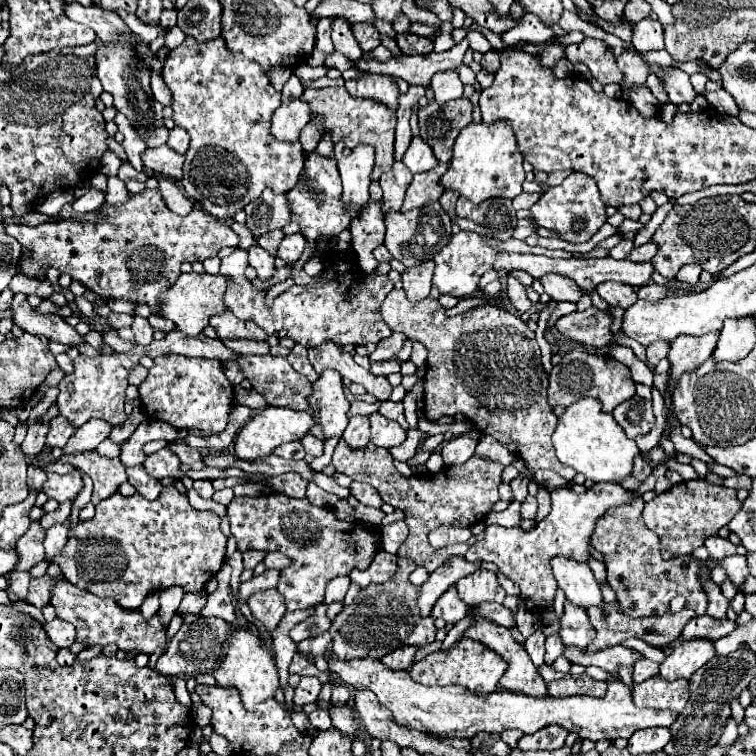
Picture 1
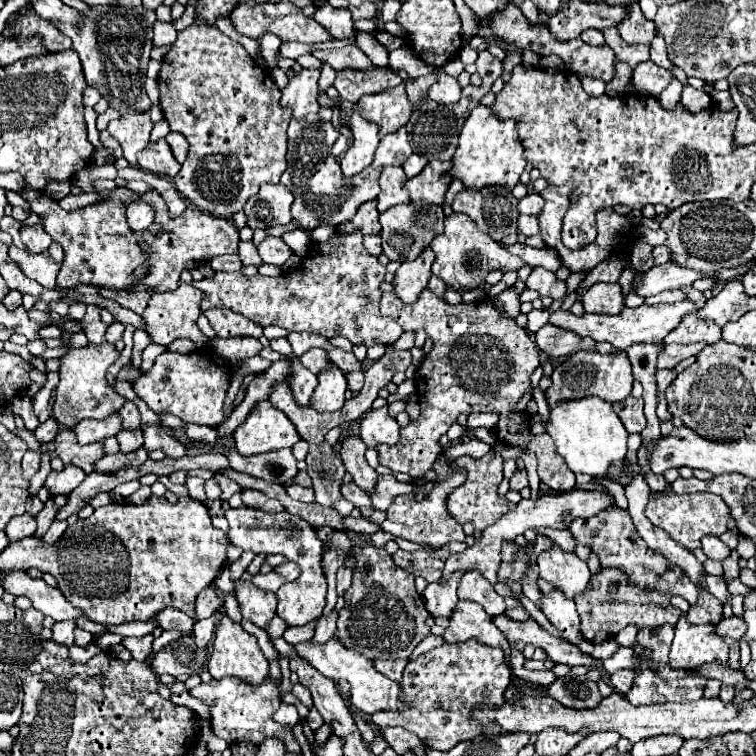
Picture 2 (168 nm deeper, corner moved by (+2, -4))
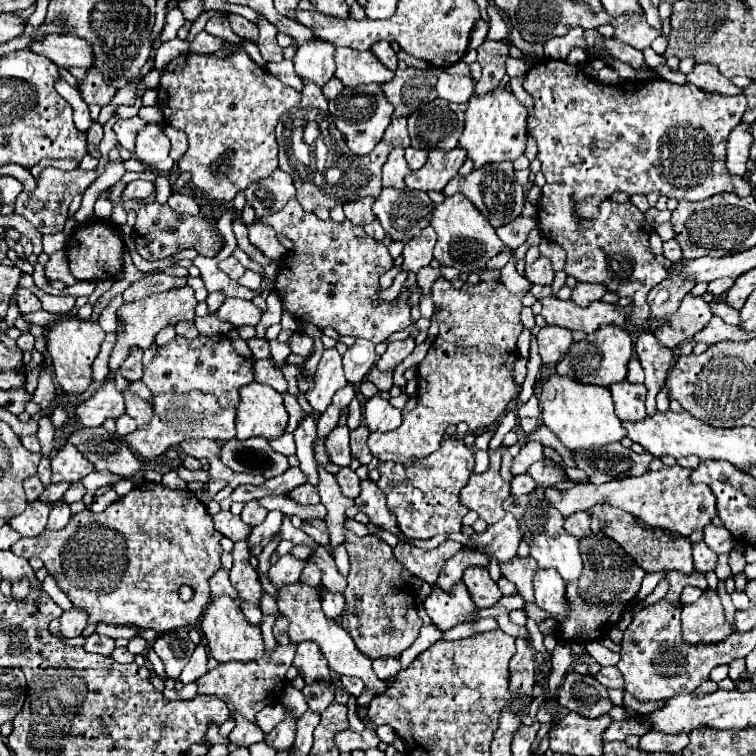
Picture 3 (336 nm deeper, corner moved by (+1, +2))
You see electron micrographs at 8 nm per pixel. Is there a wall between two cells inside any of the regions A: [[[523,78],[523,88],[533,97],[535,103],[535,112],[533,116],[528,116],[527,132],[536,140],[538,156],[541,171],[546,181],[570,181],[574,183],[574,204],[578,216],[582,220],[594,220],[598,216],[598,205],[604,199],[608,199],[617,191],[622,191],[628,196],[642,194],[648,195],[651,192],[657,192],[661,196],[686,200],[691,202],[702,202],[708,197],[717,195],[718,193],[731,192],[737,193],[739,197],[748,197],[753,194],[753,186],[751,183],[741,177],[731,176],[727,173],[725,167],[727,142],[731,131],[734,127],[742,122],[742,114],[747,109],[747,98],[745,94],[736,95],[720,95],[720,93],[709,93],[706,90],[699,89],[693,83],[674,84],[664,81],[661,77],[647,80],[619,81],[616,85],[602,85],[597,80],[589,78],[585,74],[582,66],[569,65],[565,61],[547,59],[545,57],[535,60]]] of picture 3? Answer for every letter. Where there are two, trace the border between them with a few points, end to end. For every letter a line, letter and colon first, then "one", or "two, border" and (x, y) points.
A: one

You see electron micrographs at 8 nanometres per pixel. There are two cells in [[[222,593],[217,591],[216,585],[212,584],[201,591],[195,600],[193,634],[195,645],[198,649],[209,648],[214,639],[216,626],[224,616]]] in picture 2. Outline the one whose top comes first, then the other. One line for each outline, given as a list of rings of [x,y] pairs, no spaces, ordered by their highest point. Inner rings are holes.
[[[215,584],[209,585],[204,591],[201,591],[201,593],[197,595],[194,604],[194,616],[196,620],[211,617],[216,609],[223,609],[223,598],[222,593],[217,591]]]
[[[222,608],[216,609],[211,617],[206,617],[203,620],[196,620],[194,624],[193,634],[195,634],[195,645],[198,649],[209,648],[214,639],[216,626],[220,619],[224,616]]]

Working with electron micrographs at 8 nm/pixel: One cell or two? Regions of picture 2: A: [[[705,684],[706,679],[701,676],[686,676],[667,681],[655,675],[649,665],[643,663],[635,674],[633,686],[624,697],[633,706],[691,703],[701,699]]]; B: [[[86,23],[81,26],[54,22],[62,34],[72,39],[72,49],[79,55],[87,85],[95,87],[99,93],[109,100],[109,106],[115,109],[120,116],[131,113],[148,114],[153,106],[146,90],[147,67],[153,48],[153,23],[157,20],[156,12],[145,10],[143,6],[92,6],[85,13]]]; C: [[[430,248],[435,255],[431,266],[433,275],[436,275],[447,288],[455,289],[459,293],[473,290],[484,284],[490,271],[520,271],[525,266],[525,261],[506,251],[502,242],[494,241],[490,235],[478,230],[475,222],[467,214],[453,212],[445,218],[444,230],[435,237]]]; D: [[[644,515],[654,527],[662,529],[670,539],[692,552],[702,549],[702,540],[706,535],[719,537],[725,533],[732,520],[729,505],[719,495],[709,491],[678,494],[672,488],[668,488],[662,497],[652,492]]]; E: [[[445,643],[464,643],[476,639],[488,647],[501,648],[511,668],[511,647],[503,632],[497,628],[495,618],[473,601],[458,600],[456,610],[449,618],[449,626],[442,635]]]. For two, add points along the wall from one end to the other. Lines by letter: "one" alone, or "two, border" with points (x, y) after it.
A: one
B: one
C: one
D: one
E: one

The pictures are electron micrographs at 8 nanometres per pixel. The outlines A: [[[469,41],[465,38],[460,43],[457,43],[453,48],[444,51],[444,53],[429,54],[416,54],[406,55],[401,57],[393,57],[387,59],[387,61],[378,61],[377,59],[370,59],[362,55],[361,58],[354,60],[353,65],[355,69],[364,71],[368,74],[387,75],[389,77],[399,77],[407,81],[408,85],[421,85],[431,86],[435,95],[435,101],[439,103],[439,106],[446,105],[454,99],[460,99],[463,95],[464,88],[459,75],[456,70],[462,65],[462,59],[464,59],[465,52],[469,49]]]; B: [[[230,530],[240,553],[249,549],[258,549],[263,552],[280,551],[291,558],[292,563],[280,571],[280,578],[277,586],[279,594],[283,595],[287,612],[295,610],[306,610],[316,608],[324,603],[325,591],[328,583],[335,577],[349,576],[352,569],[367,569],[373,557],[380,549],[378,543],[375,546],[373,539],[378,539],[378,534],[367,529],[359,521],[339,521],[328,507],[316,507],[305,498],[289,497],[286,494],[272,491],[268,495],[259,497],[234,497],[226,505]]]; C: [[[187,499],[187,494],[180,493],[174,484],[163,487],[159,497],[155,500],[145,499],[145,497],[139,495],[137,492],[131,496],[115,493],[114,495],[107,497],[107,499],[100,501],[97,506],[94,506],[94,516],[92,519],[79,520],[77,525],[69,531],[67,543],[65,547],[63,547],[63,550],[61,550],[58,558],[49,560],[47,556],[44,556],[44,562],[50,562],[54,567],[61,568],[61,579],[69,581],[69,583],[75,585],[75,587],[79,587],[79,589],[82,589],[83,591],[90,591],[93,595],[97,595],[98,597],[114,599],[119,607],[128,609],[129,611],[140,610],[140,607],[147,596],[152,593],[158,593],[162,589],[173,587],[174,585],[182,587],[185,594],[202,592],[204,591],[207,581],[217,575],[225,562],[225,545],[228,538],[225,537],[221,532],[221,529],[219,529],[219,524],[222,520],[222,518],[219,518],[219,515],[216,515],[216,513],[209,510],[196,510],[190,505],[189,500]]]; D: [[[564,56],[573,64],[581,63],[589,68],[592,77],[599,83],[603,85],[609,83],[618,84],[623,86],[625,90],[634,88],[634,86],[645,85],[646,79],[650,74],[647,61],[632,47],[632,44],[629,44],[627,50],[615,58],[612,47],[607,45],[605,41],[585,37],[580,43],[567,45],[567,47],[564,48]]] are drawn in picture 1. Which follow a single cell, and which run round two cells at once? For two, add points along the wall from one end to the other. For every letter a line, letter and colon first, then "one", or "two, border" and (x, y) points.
A: two, border (455, 70), (438, 71), (430, 79), (430, 84)
B: one
C: one
D: two, border (616, 58), (616, 64), (622, 72), (623, 86)

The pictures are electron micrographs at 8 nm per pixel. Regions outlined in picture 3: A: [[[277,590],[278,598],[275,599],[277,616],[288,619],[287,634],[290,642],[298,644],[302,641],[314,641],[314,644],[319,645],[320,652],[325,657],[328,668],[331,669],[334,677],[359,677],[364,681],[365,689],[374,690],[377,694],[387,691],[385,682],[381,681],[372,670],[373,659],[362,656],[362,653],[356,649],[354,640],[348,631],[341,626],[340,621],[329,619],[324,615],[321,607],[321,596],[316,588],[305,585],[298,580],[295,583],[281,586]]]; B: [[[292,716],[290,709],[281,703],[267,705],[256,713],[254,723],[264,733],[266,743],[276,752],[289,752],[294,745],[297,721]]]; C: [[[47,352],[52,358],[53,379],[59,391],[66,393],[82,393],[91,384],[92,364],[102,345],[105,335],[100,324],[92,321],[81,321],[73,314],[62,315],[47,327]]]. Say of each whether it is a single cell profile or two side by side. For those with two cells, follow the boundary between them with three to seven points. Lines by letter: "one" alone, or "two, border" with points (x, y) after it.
A: one
B: two, border (286, 709), (281, 721), (264, 735)
C: one

